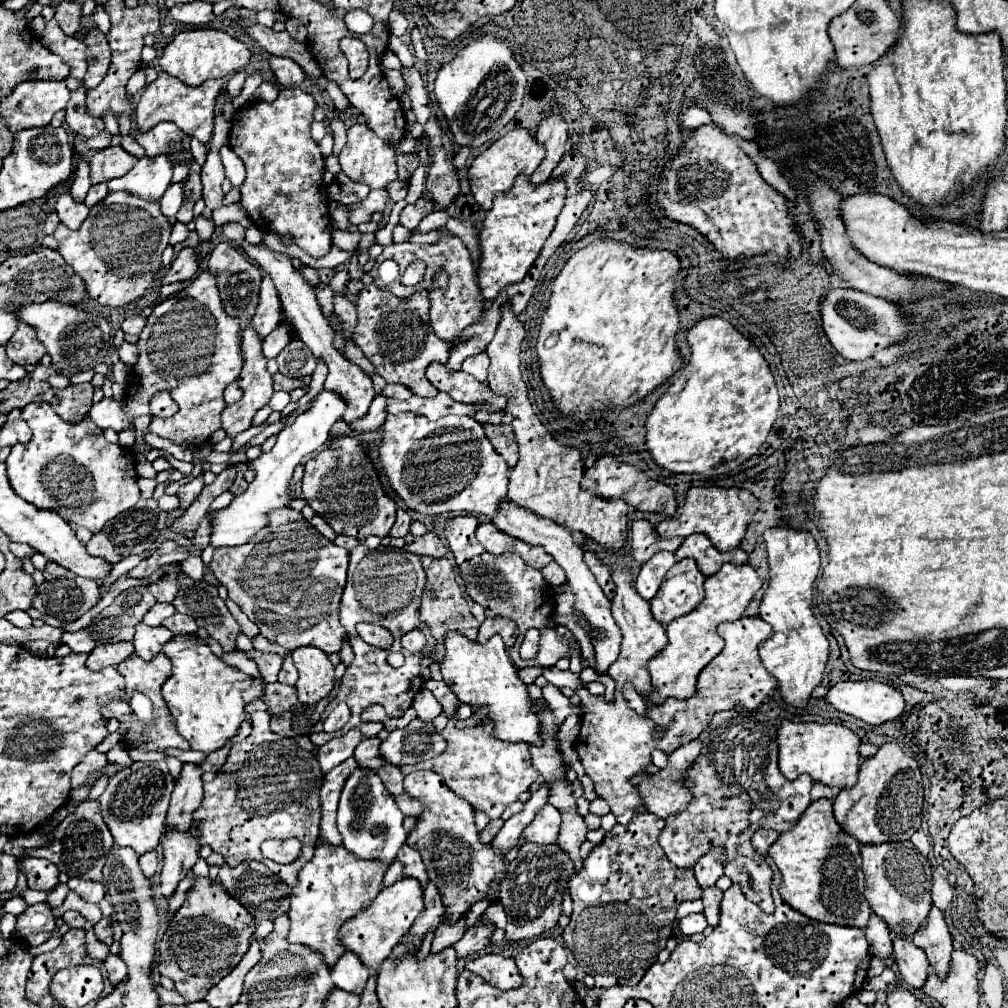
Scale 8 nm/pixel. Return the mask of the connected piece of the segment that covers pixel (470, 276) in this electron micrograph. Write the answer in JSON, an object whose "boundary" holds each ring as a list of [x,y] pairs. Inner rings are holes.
{"boundary":[[[442,234],[442,240],[436,242],[436,244],[412,244],[412,242],[402,242],[402,244],[392,244],[388,248],[384,248],[384,252],[378,256],[378,264],[382,264],[384,260],[394,260],[398,262],[398,266],[404,270],[410,262],[414,260],[424,260],[428,264],[426,268],[426,276],[424,280],[414,286],[414,288],[406,288],[400,284],[400,280],[394,280],[390,284],[384,284],[386,290],[390,290],[392,294],[396,294],[398,298],[408,298],[412,292],[416,290],[428,290],[432,292],[430,296],[430,302],[432,302],[432,308],[430,308],[430,324],[436,332],[438,338],[450,342],[454,336],[458,336],[466,326],[478,322],[478,318],[482,316],[482,310],[484,310],[484,302],[482,302],[482,296],[480,296],[480,288],[476,284],[476,270],[474,270],[474,264],[472,264],[472,258],[470,258],[470,252],[468,248],[462,244],[460,238],[454,238],[450,234]],[[438,270],[444,270],[448,274],[448,288],[434,288],[432,280],[434,280],[434,274]]]}

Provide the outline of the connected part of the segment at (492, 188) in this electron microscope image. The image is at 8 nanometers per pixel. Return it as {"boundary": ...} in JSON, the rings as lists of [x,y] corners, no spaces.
{"boundary":[[[516,128],[508,134],[504,134],[500,140],[496,140],[488,150],[484,150],[478,158],[474,158],[474,162],[468,170],[472,196],[478,202],[478,206],[482,210],[490,210],[492,208],[492,198],[500,192],[508,192],[518,174],[530,176],[540,166],[544,154],[546,154],[544,146],[540,146],[536,142],[536,138],[532,138],[530,132],[524,130],[524,128]]]}

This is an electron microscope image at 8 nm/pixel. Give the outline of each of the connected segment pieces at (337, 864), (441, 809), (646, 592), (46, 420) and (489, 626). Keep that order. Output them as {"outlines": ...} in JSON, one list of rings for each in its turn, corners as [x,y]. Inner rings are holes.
{"outlines":[[[[318,844],[314,858],[300,870],[298,884],[292,888],[290,896],[290,934],[288,940],[294,944],[304,944],[310,950],[322,954],[326,966],[334,966],[344,954],[344,948],[336,942],[340,926],[354,918],[364,906],[368,906],[380,892],[386,866],[382,862],[358,860],[354,854],[346,852],[342,846]]],[[[418,770],[404,778],[404,790],[422,802],[422,814],[418,816],[416,830],[408,832],[408,846],[414,846],[422,854],[422,862],[426,866],[428,878],[438,886],[444,904],[444,920],[454,924],[462,918],[470,906],[478,900],[484,900],[492,894],[490,884],[496,880],[504,880],[506,862],[500,850],[488,842],[480,842],[476,824],[474,824],[474,808],[458,798],[444,782],[442,776],[432,770]]],[[[658,552],[656,556],[652,556],[640,570],[638,578],[636,578],[636,590],[644,600],[652,600],[664,580],[664,574],[676,564],[674,554],[672,552]]],[[[34,402],[26,406],[22,410],[22,418],[32,428],[34,438],[26,444],[16,444],[6,460],[10,486],[20,498],[32,502],[38,508],[54,510],[64,520],[74,522],[76,526],[86,526],[94,534],[100,532],[108,520],[116,518],[120,512],[132,508],[140,500],[132,450],[122,448],[120,444],[112,446],[110,442],[106,442],[102,430],[90,418],[84,418],[80,424],[68,424],[62,418],[58,418],[58,414],[54,414],[52,406],[46,402]]],[[[486,618],[484,624],[480,626],[478,640],[488,642],[488,638],[492,638],[494,634],[500,634],[504,638],[506,648],[512,648],[514,642],[516,642],[516,638],[514,638],[516,636],[516,626],[508,618]]]]}

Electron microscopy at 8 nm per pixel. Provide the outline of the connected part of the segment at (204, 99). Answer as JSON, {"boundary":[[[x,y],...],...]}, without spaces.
{"boundary":[[[164,72],[158,74],[156,82],[148,84],[140,96],[140,102],[136,104],[136,128],[138,132],[146,132],[150,128],[154,128],[158,122],[174,122],[176,126],[180,126],[180,130],[184,130],[188,136],[198,138],[202,144],[208,144],[212,138],[212,130],[214,130],[214,122],[212,122],[212,108],[214,108],[214,100],[218,90],[226,84],[226,80],[206,80],[202,86],[198,88],[190,88],[184,82],[180,82],[178,78],[172,78]]]}

